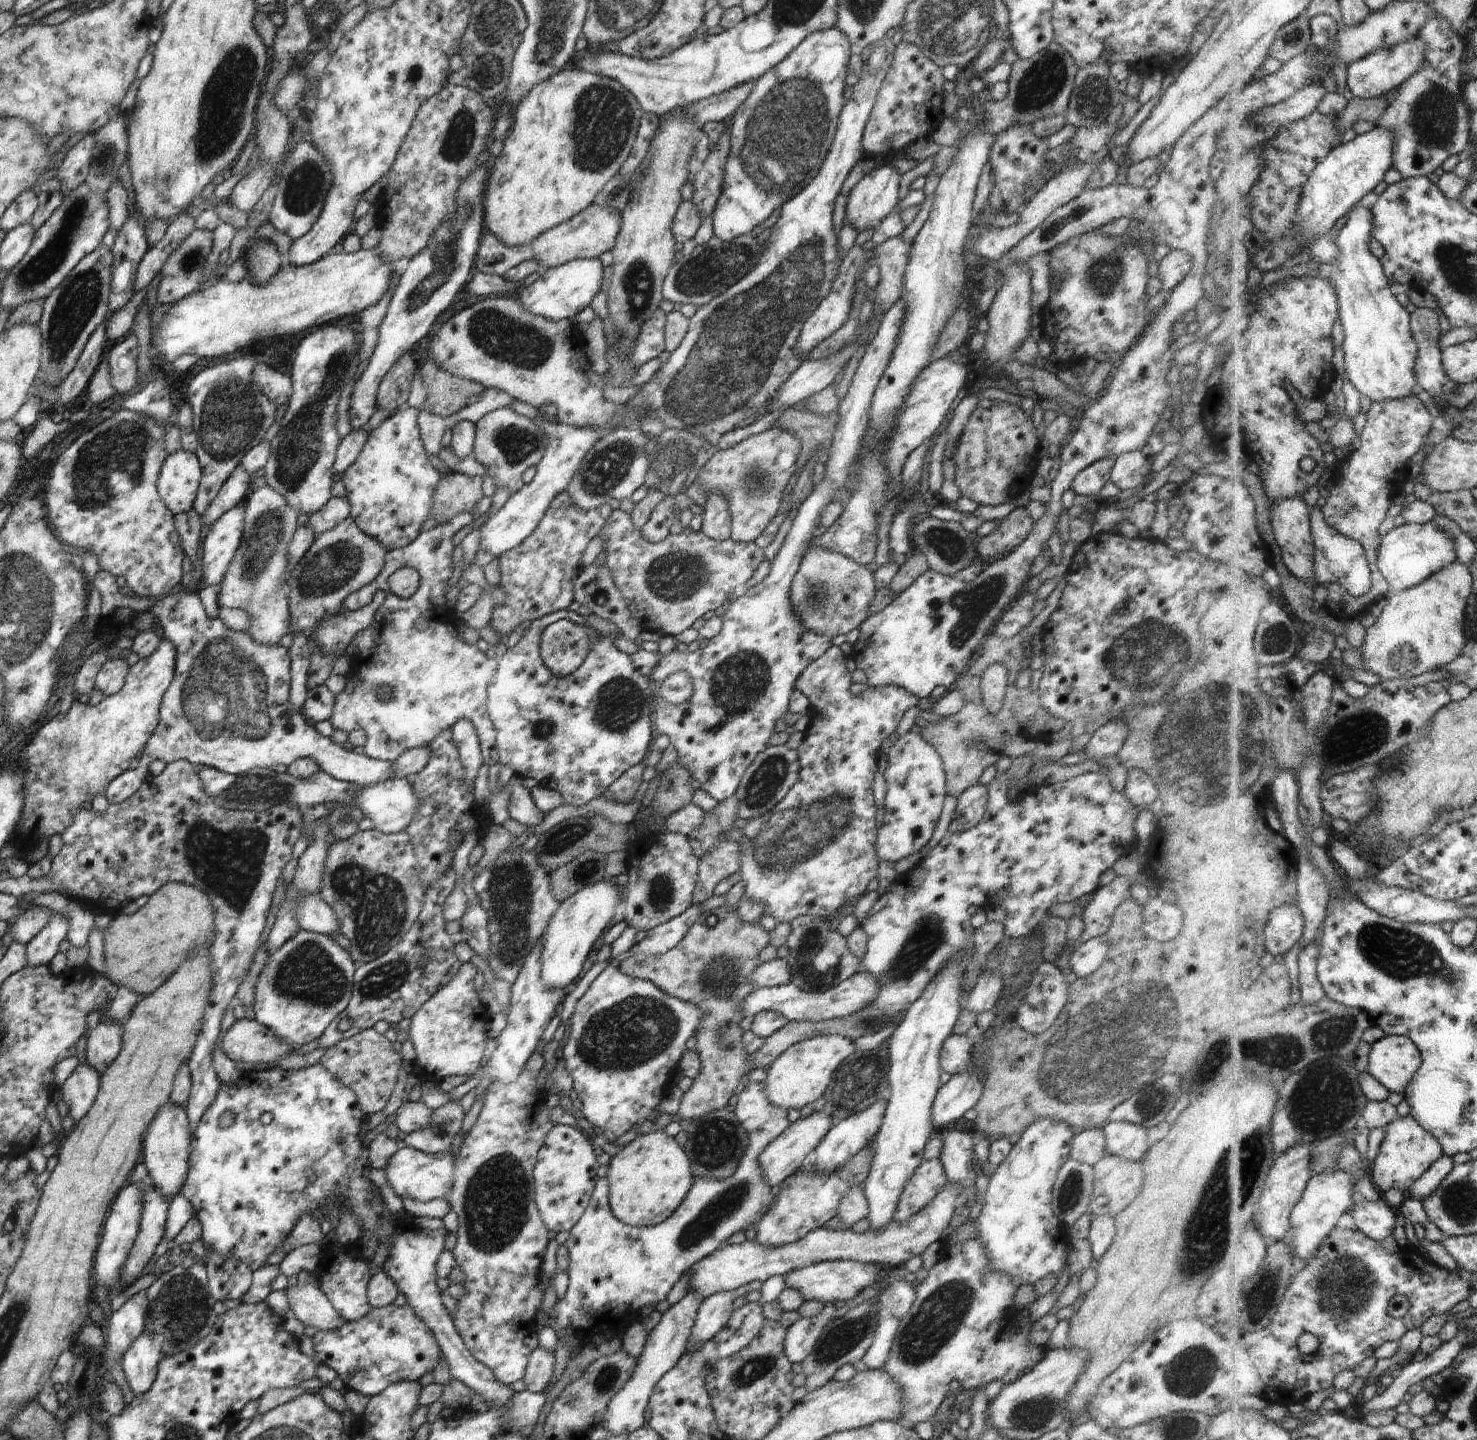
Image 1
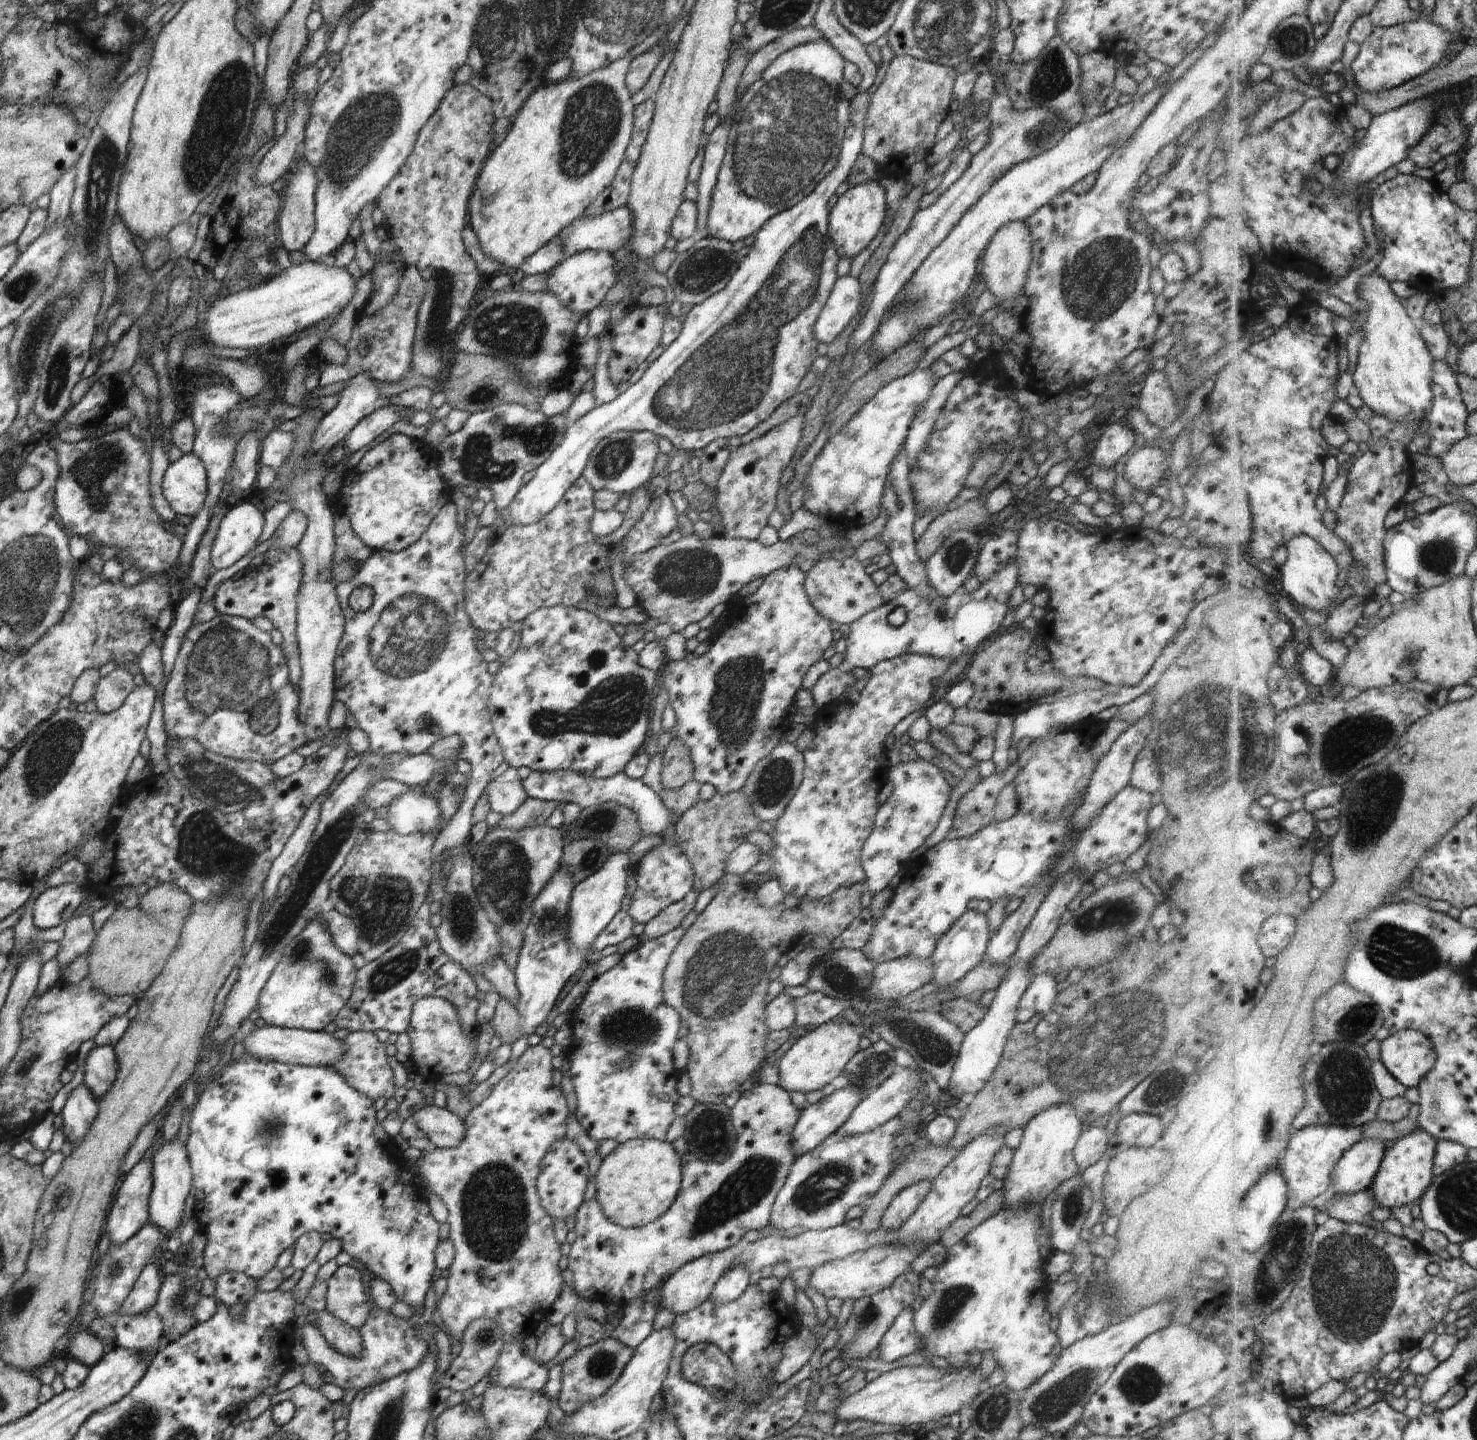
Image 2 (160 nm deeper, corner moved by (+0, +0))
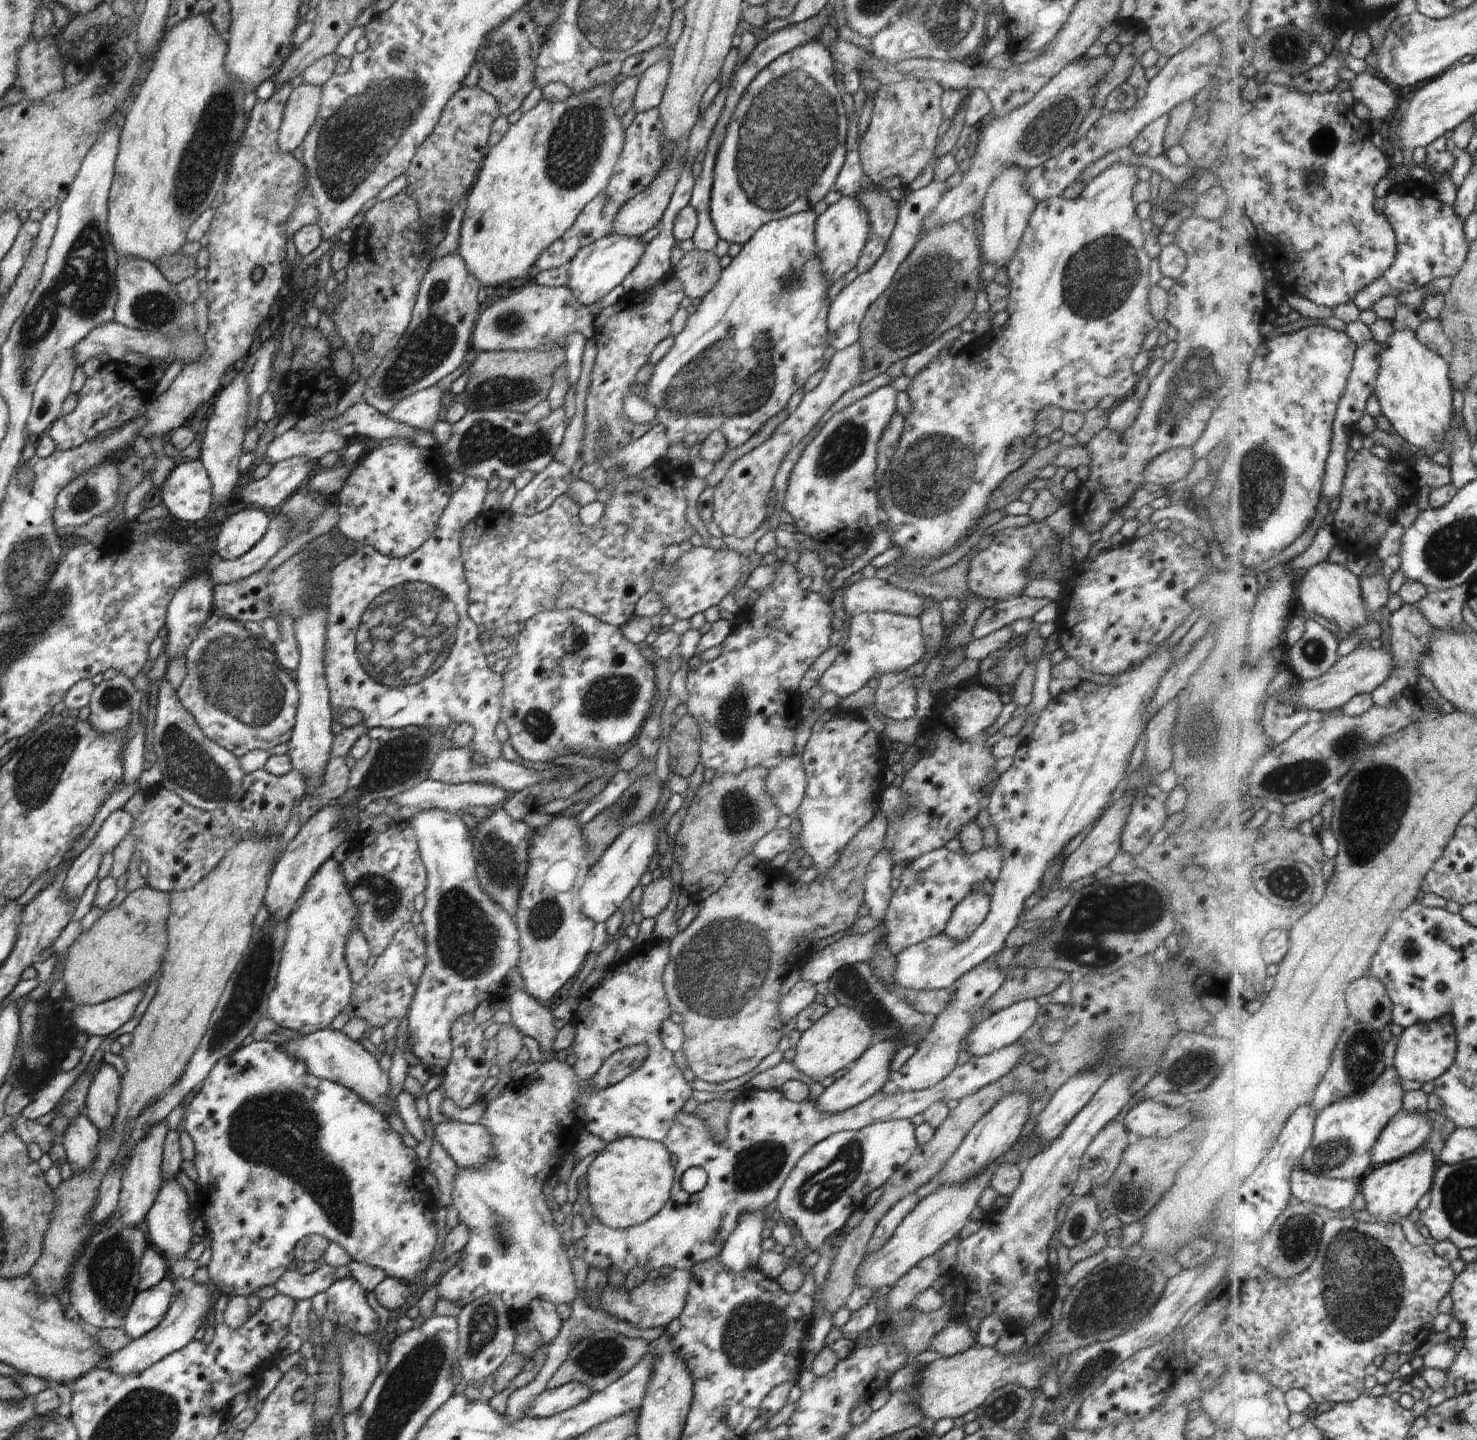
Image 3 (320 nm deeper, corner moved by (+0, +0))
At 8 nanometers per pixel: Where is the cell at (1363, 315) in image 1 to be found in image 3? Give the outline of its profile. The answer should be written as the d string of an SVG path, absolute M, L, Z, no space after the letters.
M1395 329L1394 334L1383 346L1382 368L1375 392L1383 413L1393 424L1395 432L1402 435L1411 448L1423 449L1434 458L1447 444L1447 437L1454 422L1454 388L1451 377L1451 363L1440 356L1436 351L1430 350L1419 338L1416 332L1410 329Z

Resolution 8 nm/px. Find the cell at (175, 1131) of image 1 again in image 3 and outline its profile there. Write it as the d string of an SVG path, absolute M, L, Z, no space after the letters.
M176 1177L172 1181L163 1182L159 1193L156 1195L152 1208L146 1213L145 1220L150 1234L150 1245L156 1248L166 1260L182 1260L186 1258L192 1243L192 1224L188 1211L190 1203L187 1199L186 1191L178 1185Z

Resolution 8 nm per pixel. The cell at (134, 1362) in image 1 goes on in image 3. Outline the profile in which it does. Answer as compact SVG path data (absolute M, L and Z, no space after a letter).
M170 1275L164 1277L156 1286L138 1292L123 1326L131 1340L143 1337L161 1323L175 1293L174 1280Z

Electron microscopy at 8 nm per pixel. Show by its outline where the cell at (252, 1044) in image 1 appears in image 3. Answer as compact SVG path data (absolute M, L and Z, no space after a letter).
M325 1029L308 1033L298 1040L285 1040L280 1045L294 1058L300 1059L308 1069L319 1079L326 1079L350 1090L353 1090L364 1102L372 1105L387 1120L395 1110L395 1100L391 1099L390 1077L388 1072L382 1070L378 1060L369 1051L366 1051L359 1041L353 1041L343 1031Z

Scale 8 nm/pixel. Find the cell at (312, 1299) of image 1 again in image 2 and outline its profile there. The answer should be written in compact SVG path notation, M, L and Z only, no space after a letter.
M326 1310L314 1315L317 1316L316 1326L336 1352L352 1358L363 1352L363 1340L358 1329L352 1328L347 1322L337 1319Z

